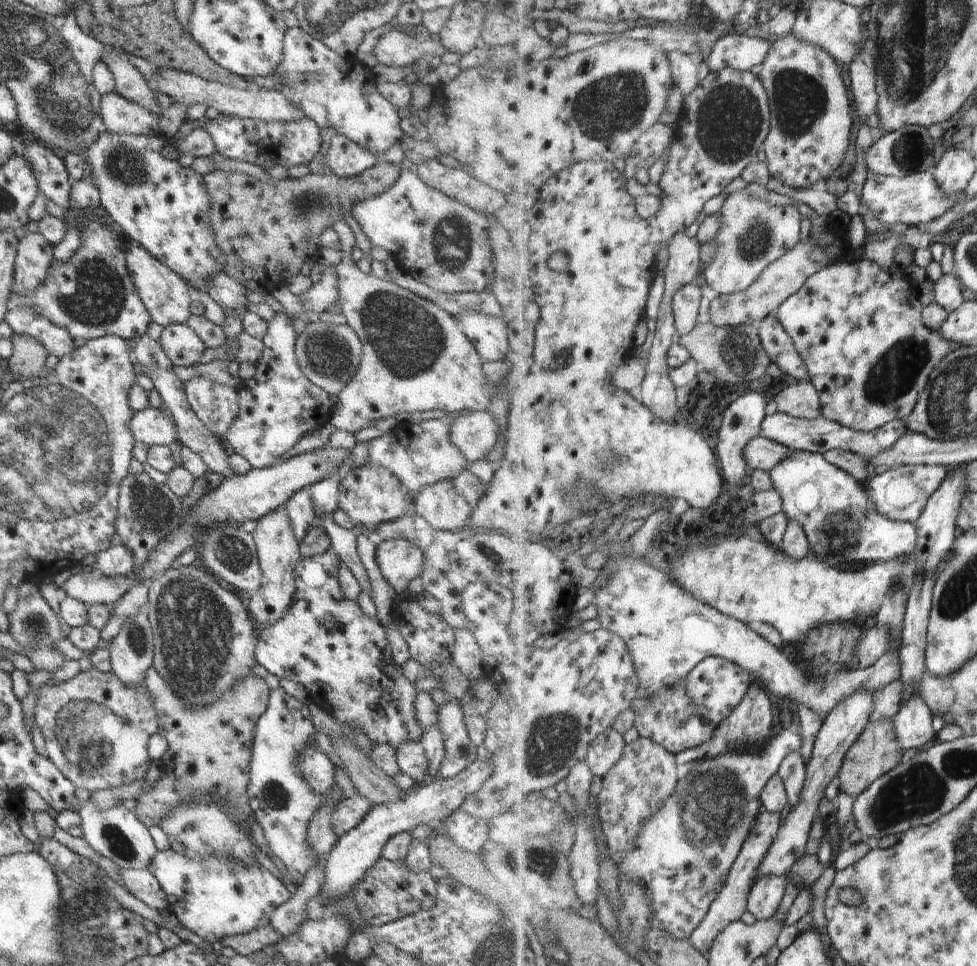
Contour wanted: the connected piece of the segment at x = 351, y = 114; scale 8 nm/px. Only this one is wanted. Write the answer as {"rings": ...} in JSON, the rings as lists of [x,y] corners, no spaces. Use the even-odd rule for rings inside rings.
{"rings":[[[300,27],[287,28],[283,40],[283,61],[276,67],[272,74],[274,78],[285,80],[284,74],[287,74],[288,80],[285,81],[285,89],[293,82],[299,82],[303,74],[319,74],[322,76],[322,84],[328,88],[328,102],[332,106],[326,106],[328,110],[328,124],[335,128],[338,135],[344,135],[355,143],[362,145],[368,152],[371,152],[376,158],[381,158],[389,145],[398,141],[404,134],[400,127],[400,118],[398,117],[399,108],[388,100],[384,99],[376,89],[376,76],[366,65],[358,63],[356,56],[343,57],[336,54],[331,48],[328,48],[323,42],[316,40]]]}

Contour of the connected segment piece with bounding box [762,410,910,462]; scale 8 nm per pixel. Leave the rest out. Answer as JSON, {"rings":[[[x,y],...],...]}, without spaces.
{"rings":[[[779,410],[773,415],[768,415],[763,423],[763,436],[770,440],[785,444],[795,450],[810,451],[811,453],[822,453],[825,455],[828,451],[834,449],[843,449],[852,451],[866,457],[870,462],[876,459],[878,455],[888,452],[897,442],[910,430],[908,422],[905,419],[896,419],[879,428],[878,431],[859,431],[855,428],[847,427],[838,421],[833,421],[824,414],[817,419],[803,419],[781,413]]]}

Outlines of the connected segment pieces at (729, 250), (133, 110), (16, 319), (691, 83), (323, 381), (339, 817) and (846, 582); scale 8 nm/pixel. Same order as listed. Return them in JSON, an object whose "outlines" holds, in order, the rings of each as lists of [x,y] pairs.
{"outlines":[[[[742,190],[731,194],[720,210],[720,214],[723,227],[716,238],[716,241],[719,242],[718,252],[713,263],[705,272],[705,279],[711,294],[731,295],[747,291],[761,278],[766,268],[787,255],[802,242],[802,218],[804,217],[798,209],[798,205],[776,206],[769,204],[764,192],[750,194],[746,190]]],[[[115,90],[101,95],[100,109],[106,130],[113,133],[132,133],[134,135],[157,135],[160,117],[147,108],[126,100]]],[[[21,306],[8,310],[4,321],[11,326],[17,335],[28,335],[38,339],[48,354],[54,354],[60,359],[76,349],[73,338],[65,328],[52,324],[31,306]]],[[[670,51],[668,56],[673,68],[675,84],[678,84],[678,88],[686,95],[692,94],[706,74],[700,72],[702,58],[682,51]]],[[[323,320],[309,322],[294,342],[294,354],[301,373],[313,385],[336,398],[357,373],[362,353],[362,343],[347,323],[335,325]]],[[[362,795],[342,798],[331,812],[330,822],[336,836],[341,837],[345,832],[352,830],[361,823],[361,820],[371,809],[371,802]]],[[[718,535],[714,546],[695,546],[691,552],[683,554],[674,564],[672,577],[689,593],[702,602],[720,609],[726,614],[746,621],[751,626],[771,624],[783,634],[783,642],[799,644],[813,628],[822,623],[862,623],[868,616],[876,616],[880,612],[889,594],[897,590],[906,581],[907,556],[874,563],[865,570],[846,572],[818,562],[815,553],[804,560],[792,560],[782,549],[770,544],[763,537],[752,540],[745,535]]]]}

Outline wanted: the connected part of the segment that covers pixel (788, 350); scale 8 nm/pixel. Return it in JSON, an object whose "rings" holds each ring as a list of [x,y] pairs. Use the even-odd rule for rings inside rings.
{"rings":[[[776,314],[767,316],[759,326],[763,345],[782,372],[792,375],[799,382],[811,382],[805,358],[797,348],[793,336]]]}

